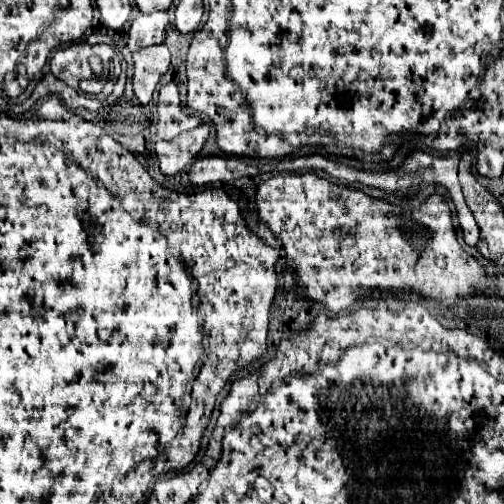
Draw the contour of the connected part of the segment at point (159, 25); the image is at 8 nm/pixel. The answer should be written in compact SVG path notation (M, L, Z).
M139 13L129 27L127 47L135 53L141 51L141 47L163 43L167 23L169 23L167 13L151 13L151 15Z

